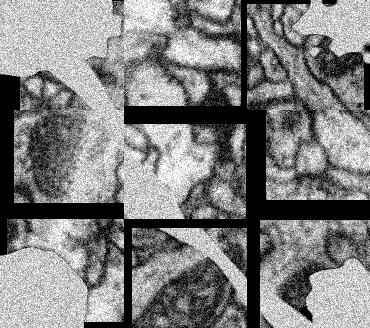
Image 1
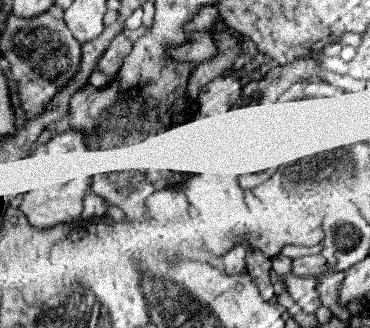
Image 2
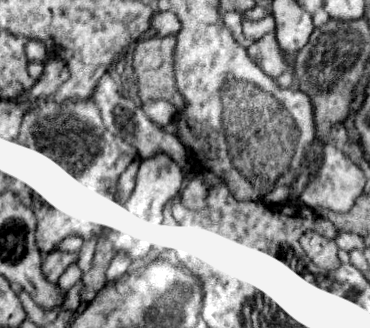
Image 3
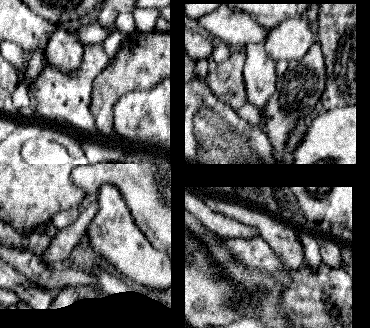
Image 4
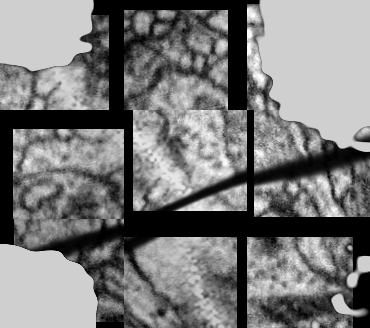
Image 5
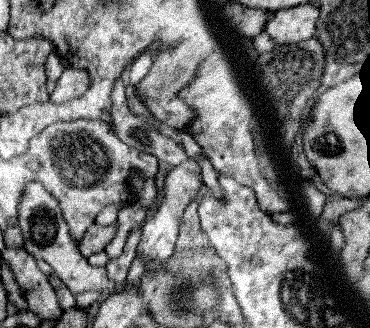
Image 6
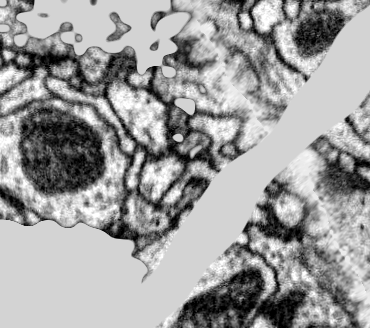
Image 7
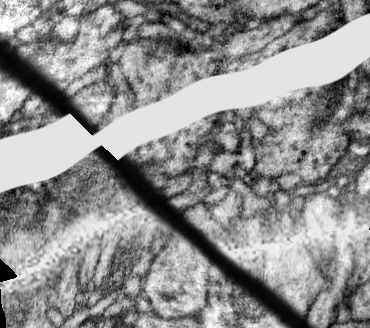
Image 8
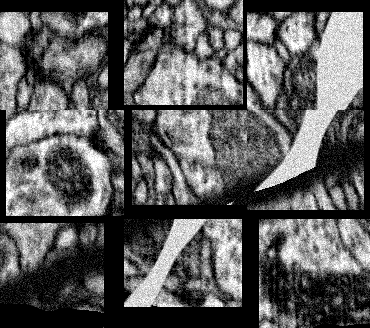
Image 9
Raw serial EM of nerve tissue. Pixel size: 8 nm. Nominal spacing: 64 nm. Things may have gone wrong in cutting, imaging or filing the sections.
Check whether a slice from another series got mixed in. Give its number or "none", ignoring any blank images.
8

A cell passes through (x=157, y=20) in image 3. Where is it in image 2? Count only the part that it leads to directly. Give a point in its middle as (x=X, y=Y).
(x=203, y=19)

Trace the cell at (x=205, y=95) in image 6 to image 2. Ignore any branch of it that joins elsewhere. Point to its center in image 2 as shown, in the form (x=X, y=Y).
(x=136, y=123)

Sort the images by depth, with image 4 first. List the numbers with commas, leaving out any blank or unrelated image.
4, 5, 9, 6, 3, 2, 1, 7

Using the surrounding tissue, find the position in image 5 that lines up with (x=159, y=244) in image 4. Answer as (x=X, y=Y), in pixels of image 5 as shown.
(x=157, y=289)

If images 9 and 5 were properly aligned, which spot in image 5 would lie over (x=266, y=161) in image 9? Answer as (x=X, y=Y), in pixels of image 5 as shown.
(x=284, y=154)

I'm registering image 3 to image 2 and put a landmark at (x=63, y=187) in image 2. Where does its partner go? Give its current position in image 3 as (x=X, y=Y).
(x=322, y=165)

